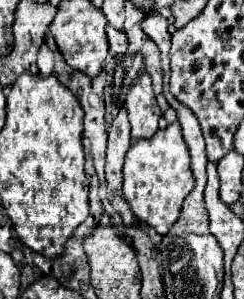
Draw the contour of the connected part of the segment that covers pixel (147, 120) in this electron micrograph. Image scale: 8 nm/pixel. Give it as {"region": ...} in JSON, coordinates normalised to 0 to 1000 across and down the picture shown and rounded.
{"region":[[[590,244],[516,318],[516,371],[541,418],[541,465],[607,465],[648,438],[656,365],[623,304],[615,251]]]}

